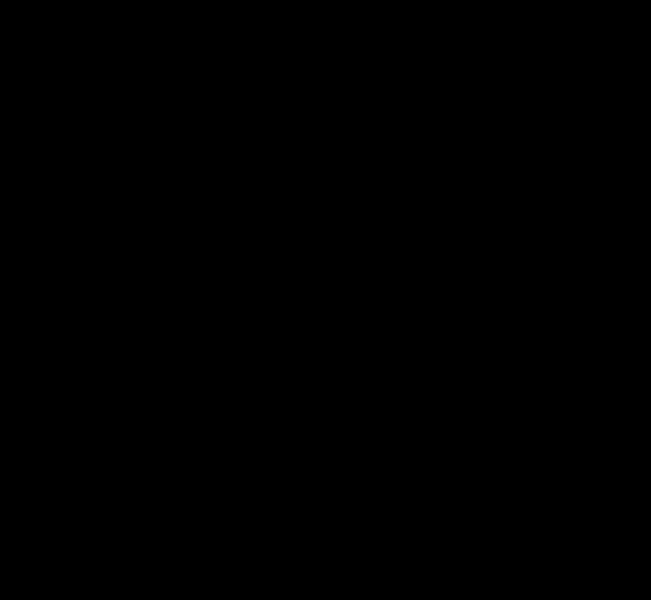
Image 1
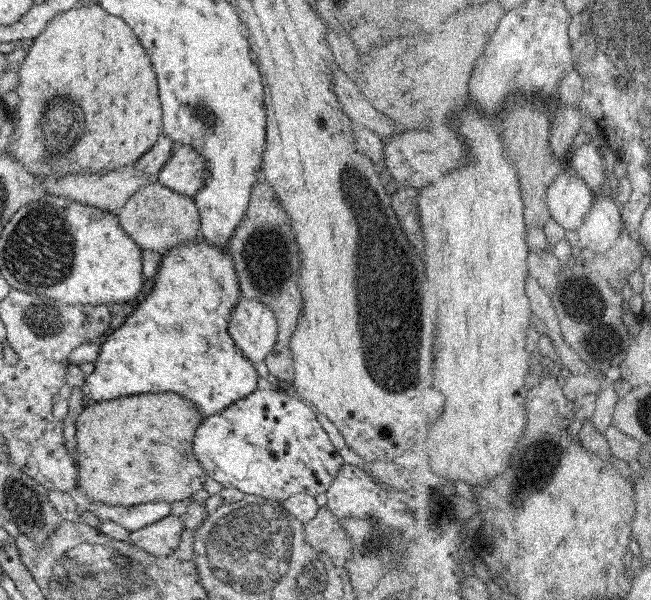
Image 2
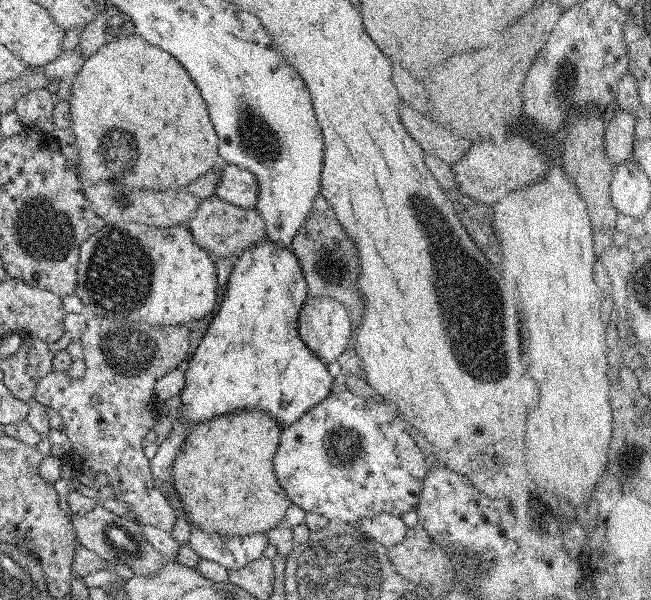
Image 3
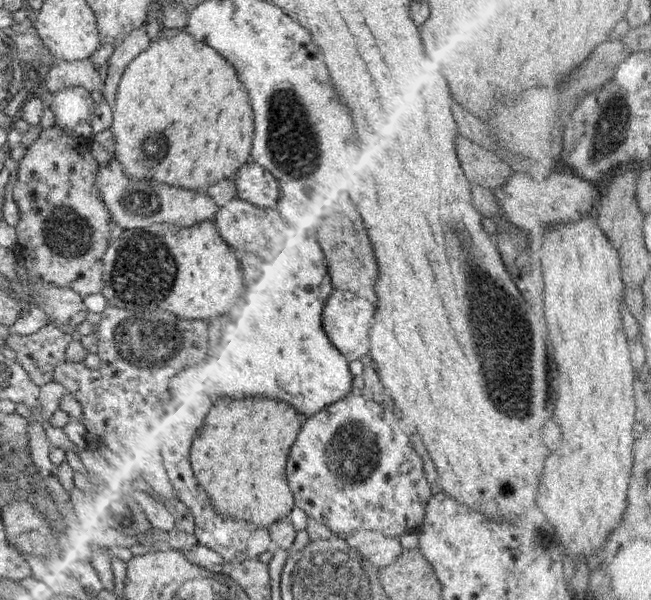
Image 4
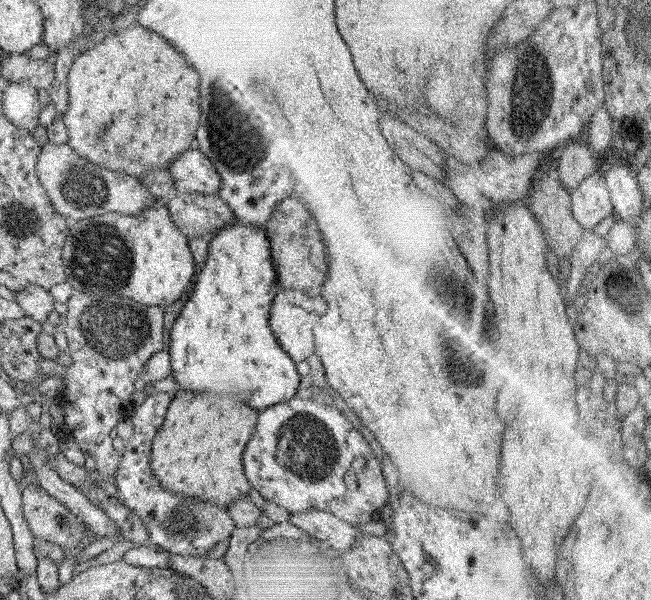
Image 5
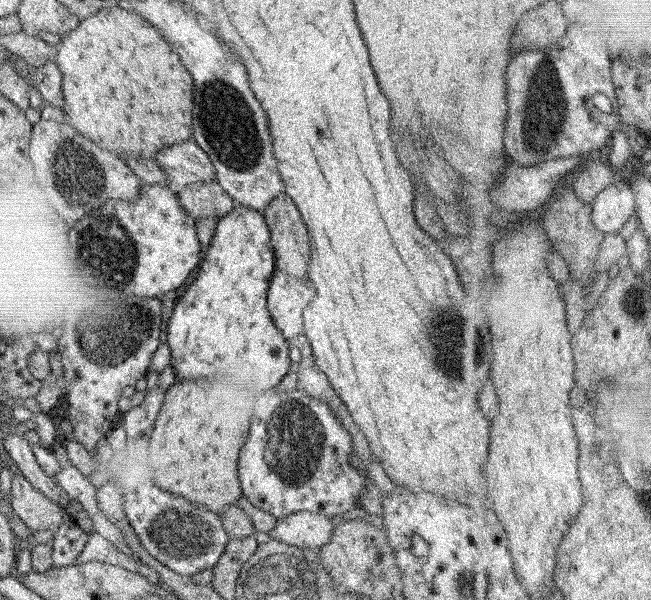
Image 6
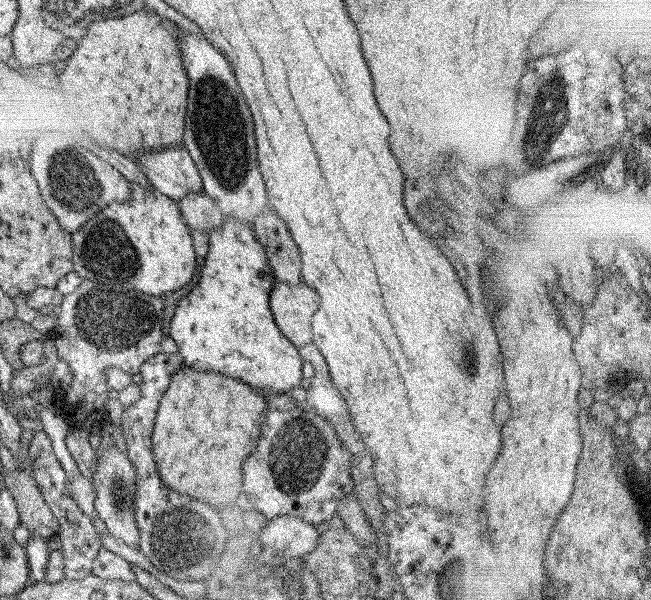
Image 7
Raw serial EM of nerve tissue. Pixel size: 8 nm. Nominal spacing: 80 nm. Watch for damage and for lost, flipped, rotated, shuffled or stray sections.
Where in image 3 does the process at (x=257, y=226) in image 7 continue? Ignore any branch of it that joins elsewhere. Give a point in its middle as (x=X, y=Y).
(x=329, y=261)

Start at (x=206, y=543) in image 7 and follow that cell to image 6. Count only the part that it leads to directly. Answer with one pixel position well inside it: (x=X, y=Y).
(x=184, y=539)

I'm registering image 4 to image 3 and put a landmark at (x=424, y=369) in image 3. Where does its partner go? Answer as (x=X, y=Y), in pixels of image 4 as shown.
(x=445, y=390)

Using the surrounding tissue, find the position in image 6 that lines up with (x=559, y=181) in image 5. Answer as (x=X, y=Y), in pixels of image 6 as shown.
(x=579, y=188)

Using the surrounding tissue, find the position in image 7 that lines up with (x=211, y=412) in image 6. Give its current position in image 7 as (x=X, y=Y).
(x=218, y=413)

